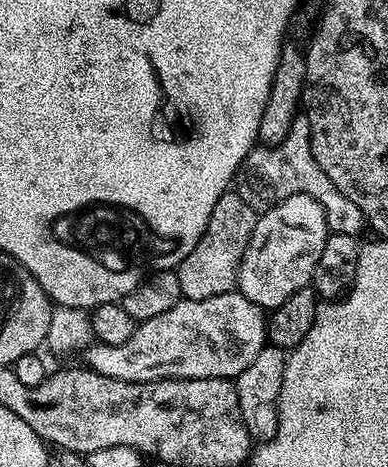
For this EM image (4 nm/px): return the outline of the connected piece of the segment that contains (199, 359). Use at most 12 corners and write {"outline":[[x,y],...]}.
{"outline":[[240,291],[182,300],[84,364],[120,381],[235,379],[267,345]]}

